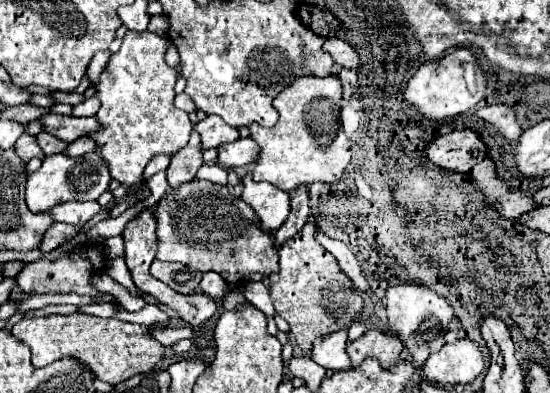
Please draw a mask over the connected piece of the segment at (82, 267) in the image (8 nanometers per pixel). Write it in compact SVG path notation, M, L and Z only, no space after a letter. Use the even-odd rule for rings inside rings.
M87 242L87 248L81 252L75 252L71 256L63 256L59 260L35 260L25 264L25 268L17 274L17 286L23 294L69 294L75 292L79 296L91 298L93 304L101 302L101 292L93 288L91 276L105 266L105 258L99 258L101 250L97 244Z

